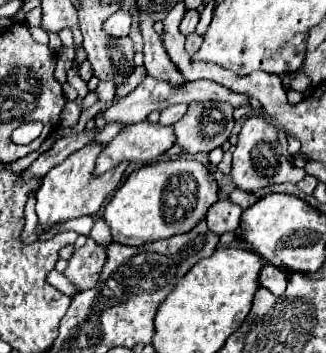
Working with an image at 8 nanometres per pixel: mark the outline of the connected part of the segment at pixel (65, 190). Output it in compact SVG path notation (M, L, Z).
M87 144L75 154L71 154L59 166L53 166L49 174L45 174L43 186L37 192L37 216L39 216L41 226L51 226L51 224L65 222L65 220L79 218L79 216L93 216L101 208L105 198L119 186L127 164L119 164L111 168L107 174L93 176L95 162L101 150L103 150L101 144Z

